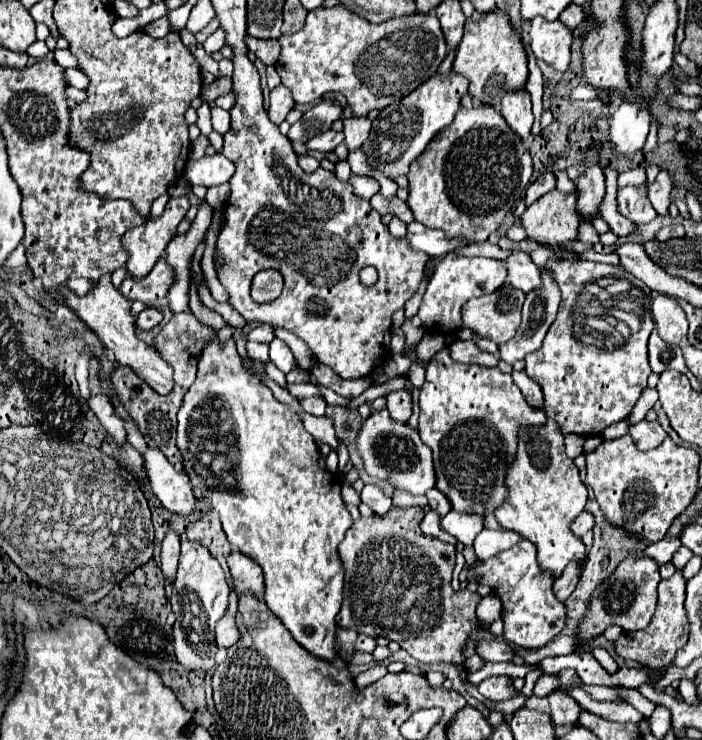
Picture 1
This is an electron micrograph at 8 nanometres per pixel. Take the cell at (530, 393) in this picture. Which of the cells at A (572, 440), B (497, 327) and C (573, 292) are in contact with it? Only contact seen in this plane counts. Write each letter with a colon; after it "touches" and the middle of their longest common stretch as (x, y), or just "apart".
A: apart
B: apart
C: touches (538, 385)

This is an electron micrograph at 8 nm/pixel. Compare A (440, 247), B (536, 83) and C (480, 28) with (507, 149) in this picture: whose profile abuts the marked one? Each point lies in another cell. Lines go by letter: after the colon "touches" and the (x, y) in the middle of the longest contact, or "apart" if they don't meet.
A: touches (442, 231)
B: touches (531, 110)
C: touches (513, 90)

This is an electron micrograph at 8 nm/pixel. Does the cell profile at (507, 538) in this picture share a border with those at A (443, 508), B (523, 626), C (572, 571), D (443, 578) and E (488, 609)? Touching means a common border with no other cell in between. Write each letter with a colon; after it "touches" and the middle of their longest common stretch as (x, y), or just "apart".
A: apart
B: touches (501, 551)
C: apart
D: apart
E: apart

